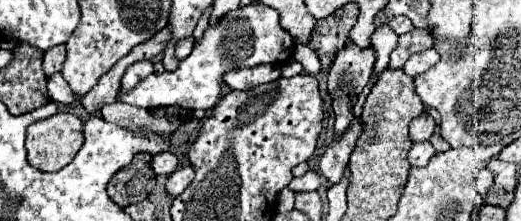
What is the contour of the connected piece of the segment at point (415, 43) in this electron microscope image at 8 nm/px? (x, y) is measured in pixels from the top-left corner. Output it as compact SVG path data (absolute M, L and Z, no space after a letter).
M412 29L410 33L400 35L396 49L390 53L390 69L402 69L412 53L426 51L430 47L432 47L432 37L426 29Z

